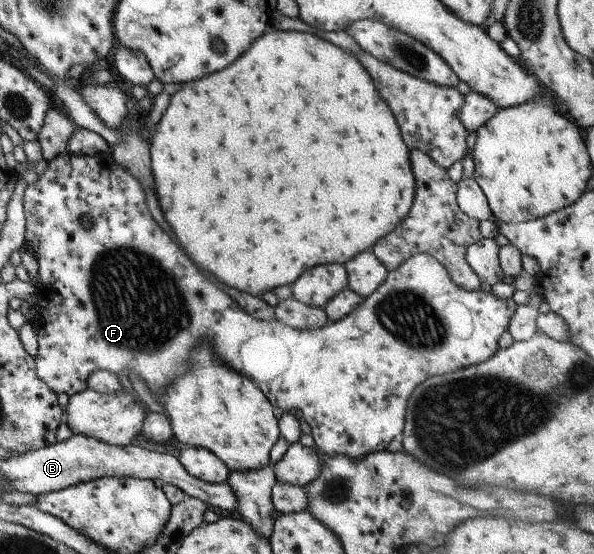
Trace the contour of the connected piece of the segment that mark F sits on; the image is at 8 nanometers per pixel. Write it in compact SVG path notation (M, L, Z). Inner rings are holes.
M107 151L97 155L84 156L72 155L64 152L51 161L47 162L46 170L43 174L37 175L37 181L26 187L23 199L23 215L25 218L24 246L32 251L34 259L38 265L38 284L36 285L36 295L38 296L35 305L36 315L31 319L30 325L34 329L37 351L34 355L34 366L36 377L48 385L48 389L54 391L54 394L64 393L70 396L79 391L87 389L86 379L88 375L95 370L108 371L116 375L124 375L128 378L128 370L134 371L141 379L150 393L154 395L164 395L166 389L170 389L172 379L184 375L188 371L188 349L196 345L198 339L210 339L212 345L212 357L224 363L224 367L230 367L236 371L236 375L242 375L250 379L254 386L268 399L271 407L277 407L284 412L297 414L306 425L310 427L310 435L314 440L315 448L328 455L346 455L348 459L364 459L364 455L370 455L378 451L384 451L388 448L390 441L403 434L405 423L405 409L408 397L414 392L414 389L423 383L428 377L440 376L465 369L467 366L474 366L483 363L497 351L499 337L504 331L507 331L509 320L512 319L512 313L516 311L516 305L511 298L499 299L494 293L480 291L463 291L460 287L450 281L444 267L438 263L434 257L426 253L418 253L413 257L408 257L396 269L388 272L384 282L376 287L372 294L364 298L358 307L354 307L342 319L336 322L329 322L327 326L319 329L292 329L276 319L260 321L242 311L238 303L222 293L218 287L214 287L202 273L194 269L194 265L188 261L188 257L168 239L168 235L152 219L144 201L142 187L136 182L136 179L130 173L118 166ZM172 311L174 311L174 323L176 323L176 335L172 339Z

